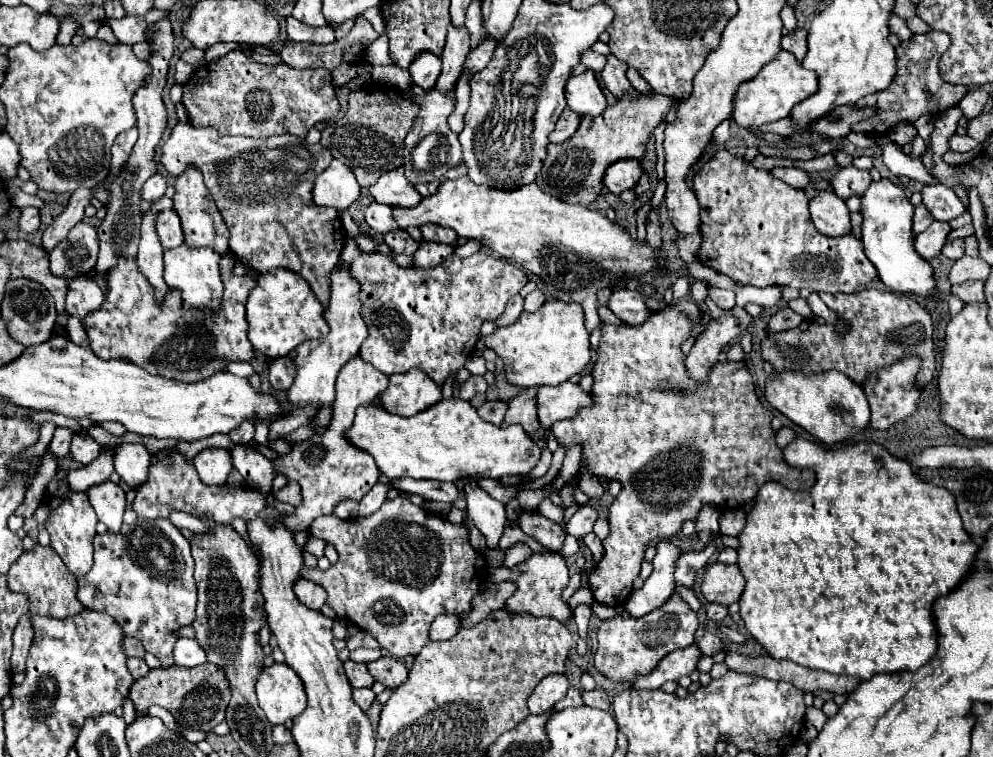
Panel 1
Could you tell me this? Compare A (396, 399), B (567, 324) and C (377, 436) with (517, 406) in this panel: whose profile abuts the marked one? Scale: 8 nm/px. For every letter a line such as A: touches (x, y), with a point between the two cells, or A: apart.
A: apart
B: touches (529, 387)
C: touches (519, 426)

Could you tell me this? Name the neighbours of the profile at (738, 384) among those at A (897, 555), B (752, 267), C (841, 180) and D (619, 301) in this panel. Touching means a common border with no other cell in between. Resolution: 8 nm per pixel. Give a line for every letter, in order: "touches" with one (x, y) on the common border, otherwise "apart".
A: touches (782, 483)
B: apart
C: apart
D: touches (641, 323)

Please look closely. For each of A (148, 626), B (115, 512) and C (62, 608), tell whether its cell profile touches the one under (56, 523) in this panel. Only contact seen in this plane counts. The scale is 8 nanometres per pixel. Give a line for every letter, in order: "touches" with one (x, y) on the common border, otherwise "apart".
A: touches (92, 557)
B: touches (91, 506)
C: touches (62, 562)

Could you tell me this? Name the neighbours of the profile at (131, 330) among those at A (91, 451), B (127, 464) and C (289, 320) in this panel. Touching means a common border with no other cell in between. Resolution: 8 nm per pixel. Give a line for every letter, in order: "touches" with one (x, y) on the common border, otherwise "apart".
A: apart
B: apart
C: touches (246, 318)

